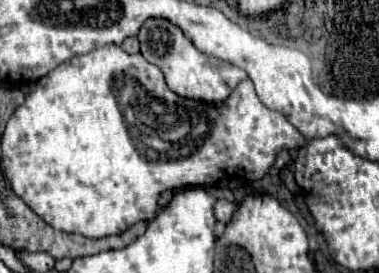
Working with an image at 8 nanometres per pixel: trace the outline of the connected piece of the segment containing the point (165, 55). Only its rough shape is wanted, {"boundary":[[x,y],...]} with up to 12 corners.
{"boundary":[[165,19],[137,37],[177,95],[225,103],[247,73]]}

